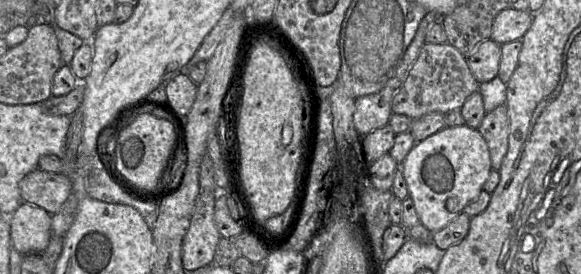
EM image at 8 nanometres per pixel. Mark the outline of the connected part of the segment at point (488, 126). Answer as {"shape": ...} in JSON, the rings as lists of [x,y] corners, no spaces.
{"shape":[[[506,104],[486,112],[477,130],[488,145],[492,168],[499,171],[508,150],[509,115]]]}

